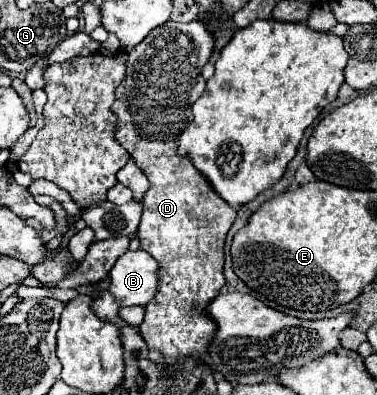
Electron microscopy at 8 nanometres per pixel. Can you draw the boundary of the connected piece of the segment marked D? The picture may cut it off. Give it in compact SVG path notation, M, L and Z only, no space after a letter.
M167 21L161 29L153 29L145 41L133 47L127 53L127 73L121 85L115 89L115 103L111 111L117 115L115 137L121 147L127 149L135 165L147 175L151 189L143 201L143 215L137 237L141 241L141 249L151 253L159 261L159 287L153 297L145 305L145 317L139 325L139 333L149 347L149 357L155 363L175 363L179 357L193 357L201 361L201 355L207 353L209 341L213 337L213 321L205 315L207 303L219 293L225 285L223 279L223 245L225 235L235 221L235 209L231 209L217 193L213 193L211 185L205 177L191 165L191 161L181 159L177 153L179 135L189 127L193 115L191 107L205 91L205 79L201 69L213 55L215 39L205 29L203 23L173 23Z

